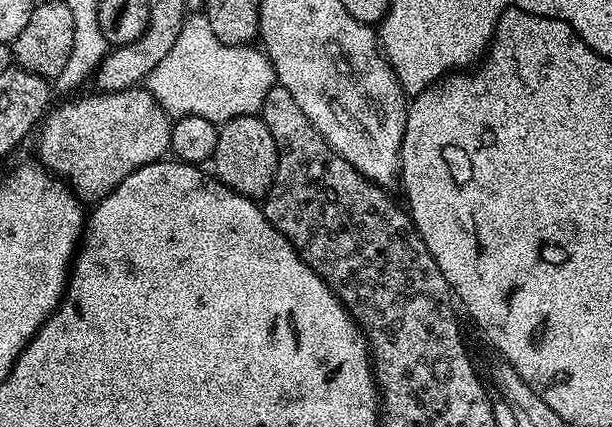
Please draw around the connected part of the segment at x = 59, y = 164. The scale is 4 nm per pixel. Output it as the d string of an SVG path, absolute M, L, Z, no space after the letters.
M137 86L130 90L94 94L92 98L80 98L56 110L51 109L41 125L42 140L38 144L39 161L50 173L66 182L74 196L86 204L97 204L132 172L149 163L161 161L169 151L172 125L169 115L150 94L149 89Z

